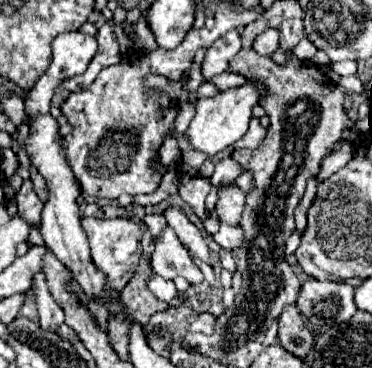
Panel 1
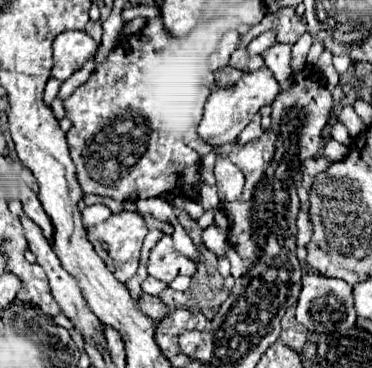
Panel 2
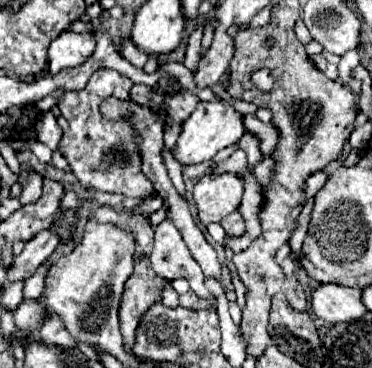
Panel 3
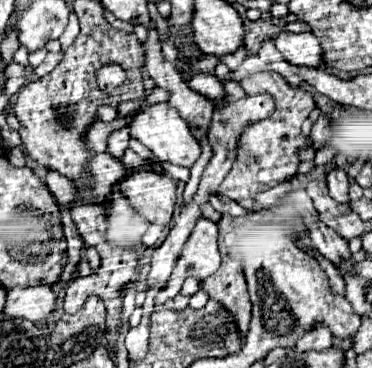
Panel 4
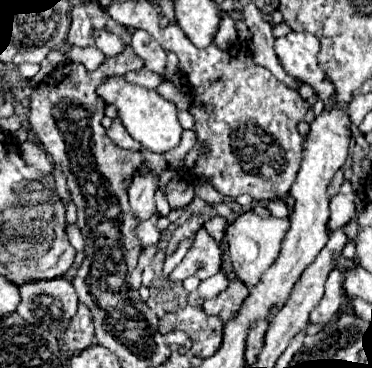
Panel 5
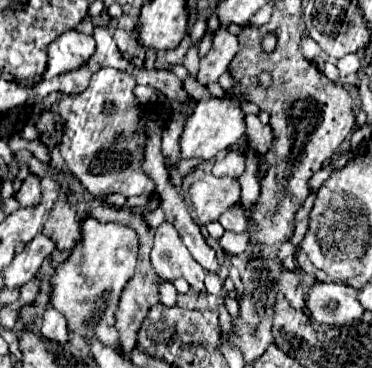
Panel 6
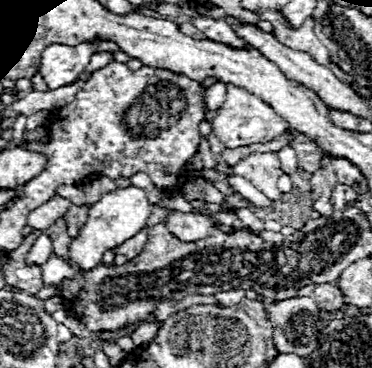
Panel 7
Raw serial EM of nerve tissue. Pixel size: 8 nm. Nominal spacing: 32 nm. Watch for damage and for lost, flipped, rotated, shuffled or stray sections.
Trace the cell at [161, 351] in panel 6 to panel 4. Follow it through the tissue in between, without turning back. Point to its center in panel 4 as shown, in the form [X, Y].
[176, 340]

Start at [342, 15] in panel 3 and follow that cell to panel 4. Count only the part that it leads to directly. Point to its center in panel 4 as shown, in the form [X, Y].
[46, 18]

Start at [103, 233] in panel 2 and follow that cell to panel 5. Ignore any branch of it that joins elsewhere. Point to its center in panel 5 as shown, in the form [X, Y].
[253, 243]

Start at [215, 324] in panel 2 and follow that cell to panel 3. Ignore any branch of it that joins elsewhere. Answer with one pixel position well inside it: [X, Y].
[315, 115]

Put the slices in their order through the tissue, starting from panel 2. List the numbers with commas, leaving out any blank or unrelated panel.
2, 7, 5, 1, 6, 3, 4

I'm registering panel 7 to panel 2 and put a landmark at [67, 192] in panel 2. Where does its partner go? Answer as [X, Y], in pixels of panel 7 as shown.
[199, 67]

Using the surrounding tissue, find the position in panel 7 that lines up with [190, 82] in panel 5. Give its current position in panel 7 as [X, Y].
[83, 173]

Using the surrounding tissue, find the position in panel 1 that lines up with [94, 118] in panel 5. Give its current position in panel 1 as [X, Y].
[277, 118]

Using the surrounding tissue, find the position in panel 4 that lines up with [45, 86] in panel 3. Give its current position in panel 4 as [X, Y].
[326, 86]

